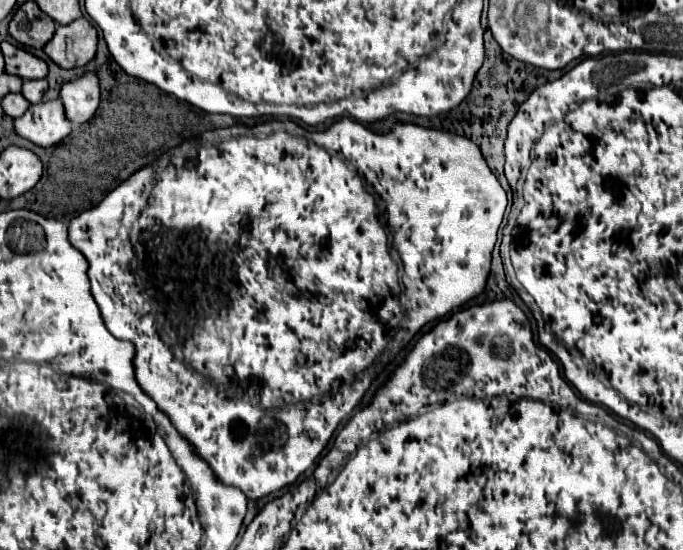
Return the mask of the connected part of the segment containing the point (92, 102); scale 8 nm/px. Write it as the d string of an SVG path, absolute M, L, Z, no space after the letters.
M86 71L84 75L68 81L60 89L60 99L68 111L68 119L76 125L88 121L100 103L100 79L94 71Z

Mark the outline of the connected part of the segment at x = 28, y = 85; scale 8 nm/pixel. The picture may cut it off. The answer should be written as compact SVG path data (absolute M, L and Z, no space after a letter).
M40 79L40 81L24 81L22 95L30 103L40 103L42 101L42 95L46 93L46 89L48 89L48 81L46 79Z

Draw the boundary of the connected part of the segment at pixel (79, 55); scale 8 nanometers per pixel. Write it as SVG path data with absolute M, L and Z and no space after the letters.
M82 17L70 25L58 25L54 37L46 43L46 55L64 69L84 67L96 53L98 33Z

